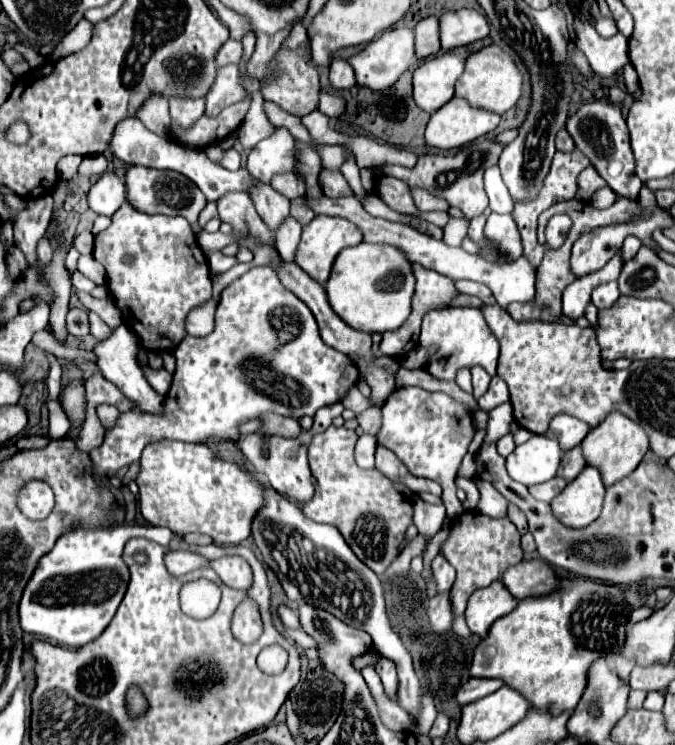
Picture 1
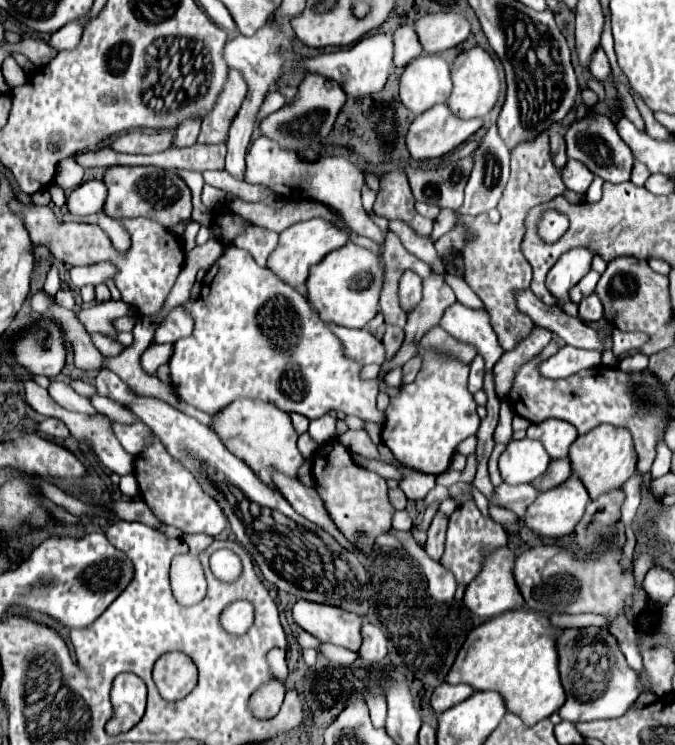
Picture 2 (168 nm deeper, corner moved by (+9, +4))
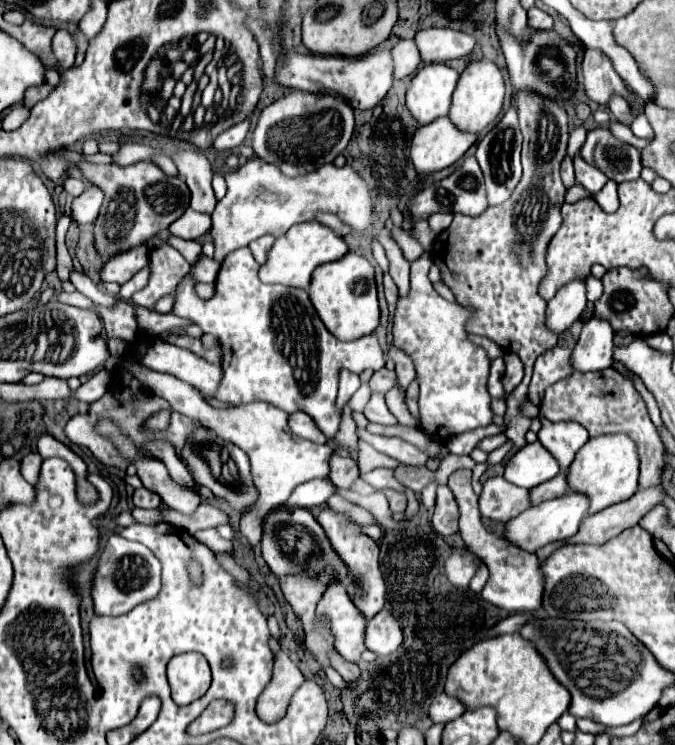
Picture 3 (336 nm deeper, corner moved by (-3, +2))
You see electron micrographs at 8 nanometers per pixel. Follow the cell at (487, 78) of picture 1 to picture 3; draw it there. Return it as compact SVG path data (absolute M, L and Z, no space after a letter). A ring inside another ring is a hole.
M482 58L482 60L470 62L466 66L466 70L460 74L460 80L458 80L458 86L454 90L452 108L450 108L448 116L450 116L450 120L460 130L476 132L478 134L490 122L496 120L496 116L502 110L502 102L504 102L504 80L502 80L502 72L500 72L500 68L492 60Z

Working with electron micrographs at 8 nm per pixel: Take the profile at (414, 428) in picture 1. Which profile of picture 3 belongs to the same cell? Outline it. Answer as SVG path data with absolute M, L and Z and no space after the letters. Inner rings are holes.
M430 254L412 262L410 292L400 298L394 314L394 346L400 346L415 366L420 382L420 430L432 444L448 444L450 438L492 424L490 394L486 390L490 360L486 352L468 340L464 330L470 312L458 302L444 300L432 286L428 270Z

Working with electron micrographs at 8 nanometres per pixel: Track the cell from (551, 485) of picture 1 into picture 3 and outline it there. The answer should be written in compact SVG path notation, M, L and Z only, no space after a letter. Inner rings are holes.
M502 476L490 478L480 494L482 516L498 522L508 522L516 518L520 512L528 510L530 506L530 490L514 486L506 482Z

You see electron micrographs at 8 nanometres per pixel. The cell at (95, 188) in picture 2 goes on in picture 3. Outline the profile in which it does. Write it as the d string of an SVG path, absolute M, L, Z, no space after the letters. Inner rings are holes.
M88 186L78 198L72 202L72 218L78 224L92 224L102 208L104 192L98 186Z

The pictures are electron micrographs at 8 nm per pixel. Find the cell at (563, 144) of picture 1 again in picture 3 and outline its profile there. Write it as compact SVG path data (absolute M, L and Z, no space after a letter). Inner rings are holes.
M566 156L562 160L562 182L564 182L566 188L576 184L576 180L574 180L574 166L572 166L572 158L570 156Z

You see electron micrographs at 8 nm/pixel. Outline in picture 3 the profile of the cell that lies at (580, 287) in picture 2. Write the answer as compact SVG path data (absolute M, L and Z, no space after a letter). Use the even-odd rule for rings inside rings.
M590 276L590 278L586 280L586 286L588 286L588 300L590 300L590 302L596 302L596 300L600 298L600 294L604 292L604 290L602 290L602 280L598 280L598 278L594 278L594 276Z

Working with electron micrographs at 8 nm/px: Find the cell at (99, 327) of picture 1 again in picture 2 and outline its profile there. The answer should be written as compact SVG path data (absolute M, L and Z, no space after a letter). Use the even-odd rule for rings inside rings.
M92 334L92 342L96 344L96 348L104 354L104 356L118 356L126 346L102 336L102 334Z

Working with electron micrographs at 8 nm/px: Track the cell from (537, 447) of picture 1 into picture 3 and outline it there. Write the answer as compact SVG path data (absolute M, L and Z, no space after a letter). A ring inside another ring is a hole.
M526 444L506 464L504 478L522 488L534 488L560 472L558 462L540 444Z

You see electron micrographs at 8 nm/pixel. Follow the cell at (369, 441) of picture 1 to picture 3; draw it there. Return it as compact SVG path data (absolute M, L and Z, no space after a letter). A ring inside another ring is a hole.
M433 482L428 485L421 493L422 506L430 509L435 505L437 483Z

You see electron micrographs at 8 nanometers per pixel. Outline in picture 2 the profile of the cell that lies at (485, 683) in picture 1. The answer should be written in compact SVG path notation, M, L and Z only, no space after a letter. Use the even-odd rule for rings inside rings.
M444 682L444 684L440 684L440 686L432 692L430 706L432 706L432 710L434 710L436 714L442 714L444 710L460 704L462 700L466 700L466 698L472 696L472 694L474 694L474 690L472 690L470 686L466 686L466 684L456 684L456 686L452 686L452 684L446 684L446 682Z

